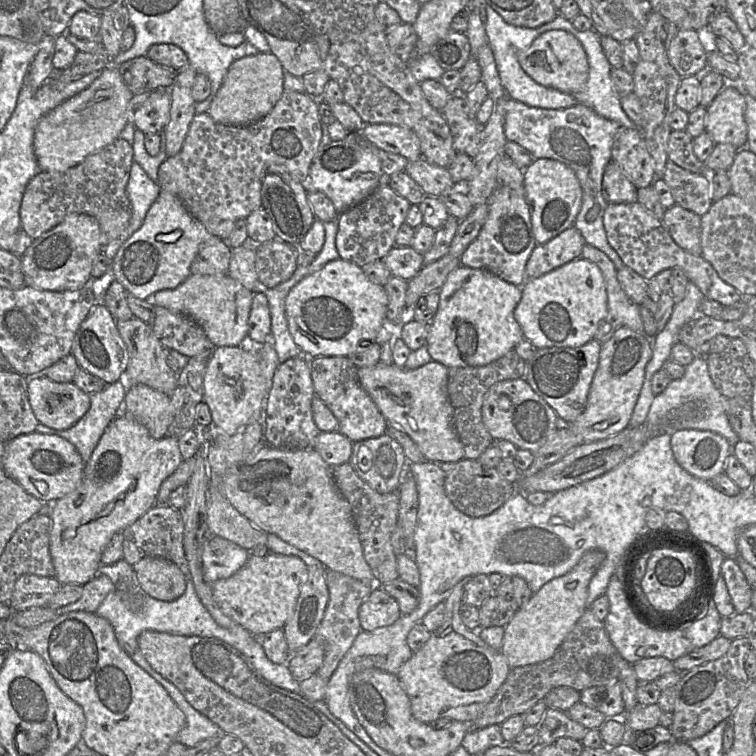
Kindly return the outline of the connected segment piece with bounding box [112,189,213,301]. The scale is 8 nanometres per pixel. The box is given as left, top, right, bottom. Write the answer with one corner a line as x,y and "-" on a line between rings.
162,189
148,210
143,225
121,245
116,253
112,261
115,280
132,296
151,301
152,295
156,292
173,289
191,275
191,264
198,254
200,245
211,237
213,235
186,209
176,195

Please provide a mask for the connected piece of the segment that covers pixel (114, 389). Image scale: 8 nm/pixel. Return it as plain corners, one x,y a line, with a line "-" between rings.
122,377
114,383
106,384
102,391
91,394
90,409
71,428
56,430
39,423
36,431
69,441
86,464
108,425
122,412
126,393
127,386

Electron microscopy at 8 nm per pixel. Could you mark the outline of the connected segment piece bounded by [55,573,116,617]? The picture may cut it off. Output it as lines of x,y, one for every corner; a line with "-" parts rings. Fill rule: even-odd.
98,573
91,581
83,585
82,595
77,601
55,609
56,617
74,611
95,613
108,594
114,590
116,590
116,586
110,578

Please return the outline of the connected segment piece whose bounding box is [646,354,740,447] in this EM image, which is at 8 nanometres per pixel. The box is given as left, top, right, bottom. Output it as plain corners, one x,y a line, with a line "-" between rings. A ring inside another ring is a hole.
696,355
694,360
685,367
684,375
679,379
672,379
666,389
655,396
648,412
648,425
667,425
669,432
694,429
712,431
723,436
733,447
740,439
732,430
725,412
725,398
715,387
706,362
706,356

